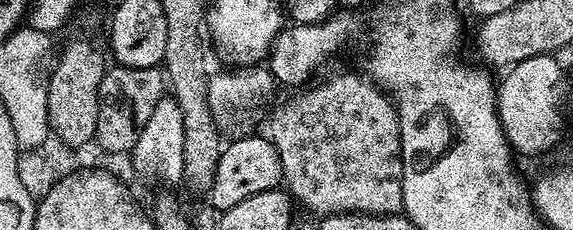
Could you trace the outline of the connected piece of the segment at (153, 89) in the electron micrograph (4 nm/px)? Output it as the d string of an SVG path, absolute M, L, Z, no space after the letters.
M113 65L106 70L98 85L98 123L96 145L105 151L133 150L144 126L151 118L156 103L163 96L163 71L155 67L122 67Z

